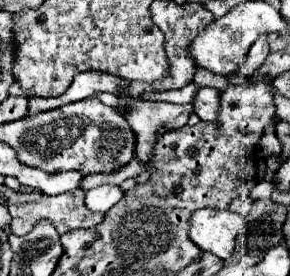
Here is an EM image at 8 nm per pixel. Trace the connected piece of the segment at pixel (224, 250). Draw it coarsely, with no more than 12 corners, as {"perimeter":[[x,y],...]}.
{"perimeter":[[203,208],[191,216],[189,238],[227,260],[245,218]]}

